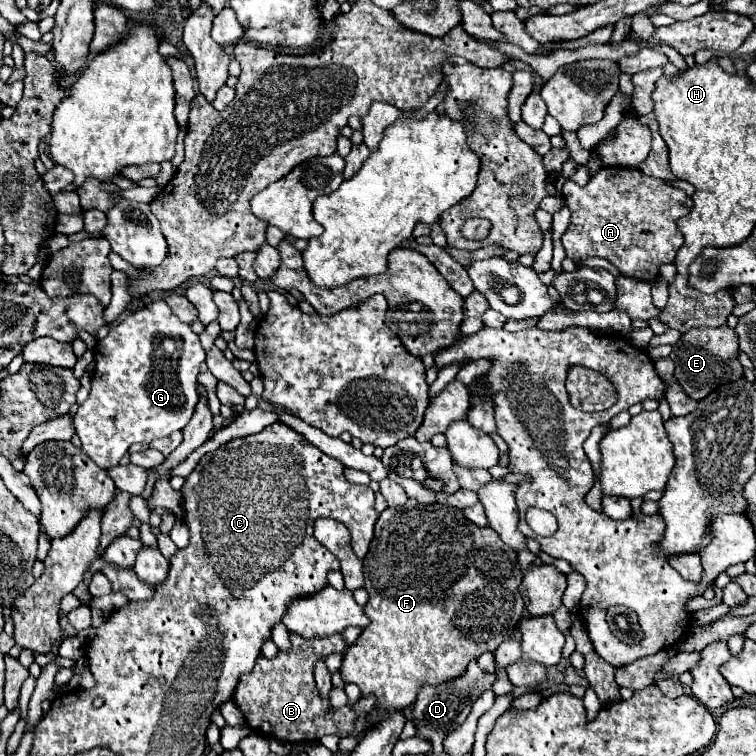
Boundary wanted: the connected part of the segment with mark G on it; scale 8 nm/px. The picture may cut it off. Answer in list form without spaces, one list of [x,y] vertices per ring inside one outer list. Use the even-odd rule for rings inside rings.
[[[152,299],[134,313],[128,313],[122,321],[112,323],[108,335],[94,349],[94,359],[96,369],[90,397],[78,407],[74,415],[74,429],[82,441],[82,451],[98,467],[110,469],[118,465],[132,443],[152,443],[154,439],[168,437],[172,431],[188,425],[198,403],[196,377],[200,373],[200,363],[206,359],[206,351],[190,325],[182,323],[164,303],[164,299]]]

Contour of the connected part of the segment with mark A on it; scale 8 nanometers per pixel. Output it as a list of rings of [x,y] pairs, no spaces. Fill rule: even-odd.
[[[602,167],[596,175],[590,177],[586,187],[578,187],[572,181],[566,181],[562,189],[568,189],[568,205],[572,211],[572,221],[564,235],[560,237],[566,257],[576,265],[588,257],[602,257],[610,261],[622,275],[634,277],[640,281],[654,283],[662,263],[674,261],[676,251],[682,247],[682,233],[676,229],[676,219],[686,215],[692,209],[692,199],[670,183],[664,183],[656,177],[640,173],[640,169],[626,167]]]

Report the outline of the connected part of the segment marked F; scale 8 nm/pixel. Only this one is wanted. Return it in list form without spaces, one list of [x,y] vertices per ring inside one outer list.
[[[410,499],[404,507],[382,511],[374,525],[370,551],[364,557],[364,589],[368,591],[364,611],[372,623],[344,655],[344,683],[358,685],[362,697],[374,695],[378,709],[400,711],[416,701],[424,685],[462,677],[468,663],[488,651],[486,641],[508,639],[512,625],[524,617],[520,581],[522,569],[516,553],[500,541],[494,529],[472,525],[460,509],[446,503],[420,505]]]

